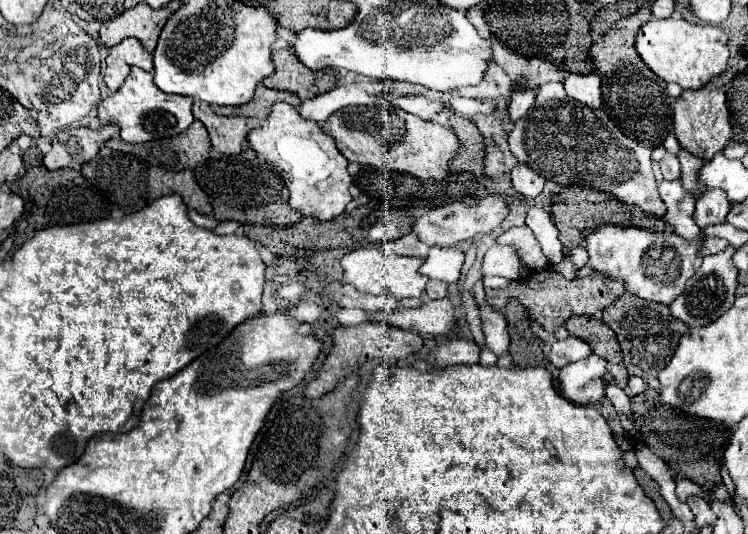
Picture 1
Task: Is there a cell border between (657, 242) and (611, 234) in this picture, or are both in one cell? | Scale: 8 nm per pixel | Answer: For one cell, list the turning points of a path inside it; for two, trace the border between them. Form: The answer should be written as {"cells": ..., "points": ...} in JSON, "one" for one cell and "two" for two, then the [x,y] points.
{"cells":"one","points":[[643,242]]}

